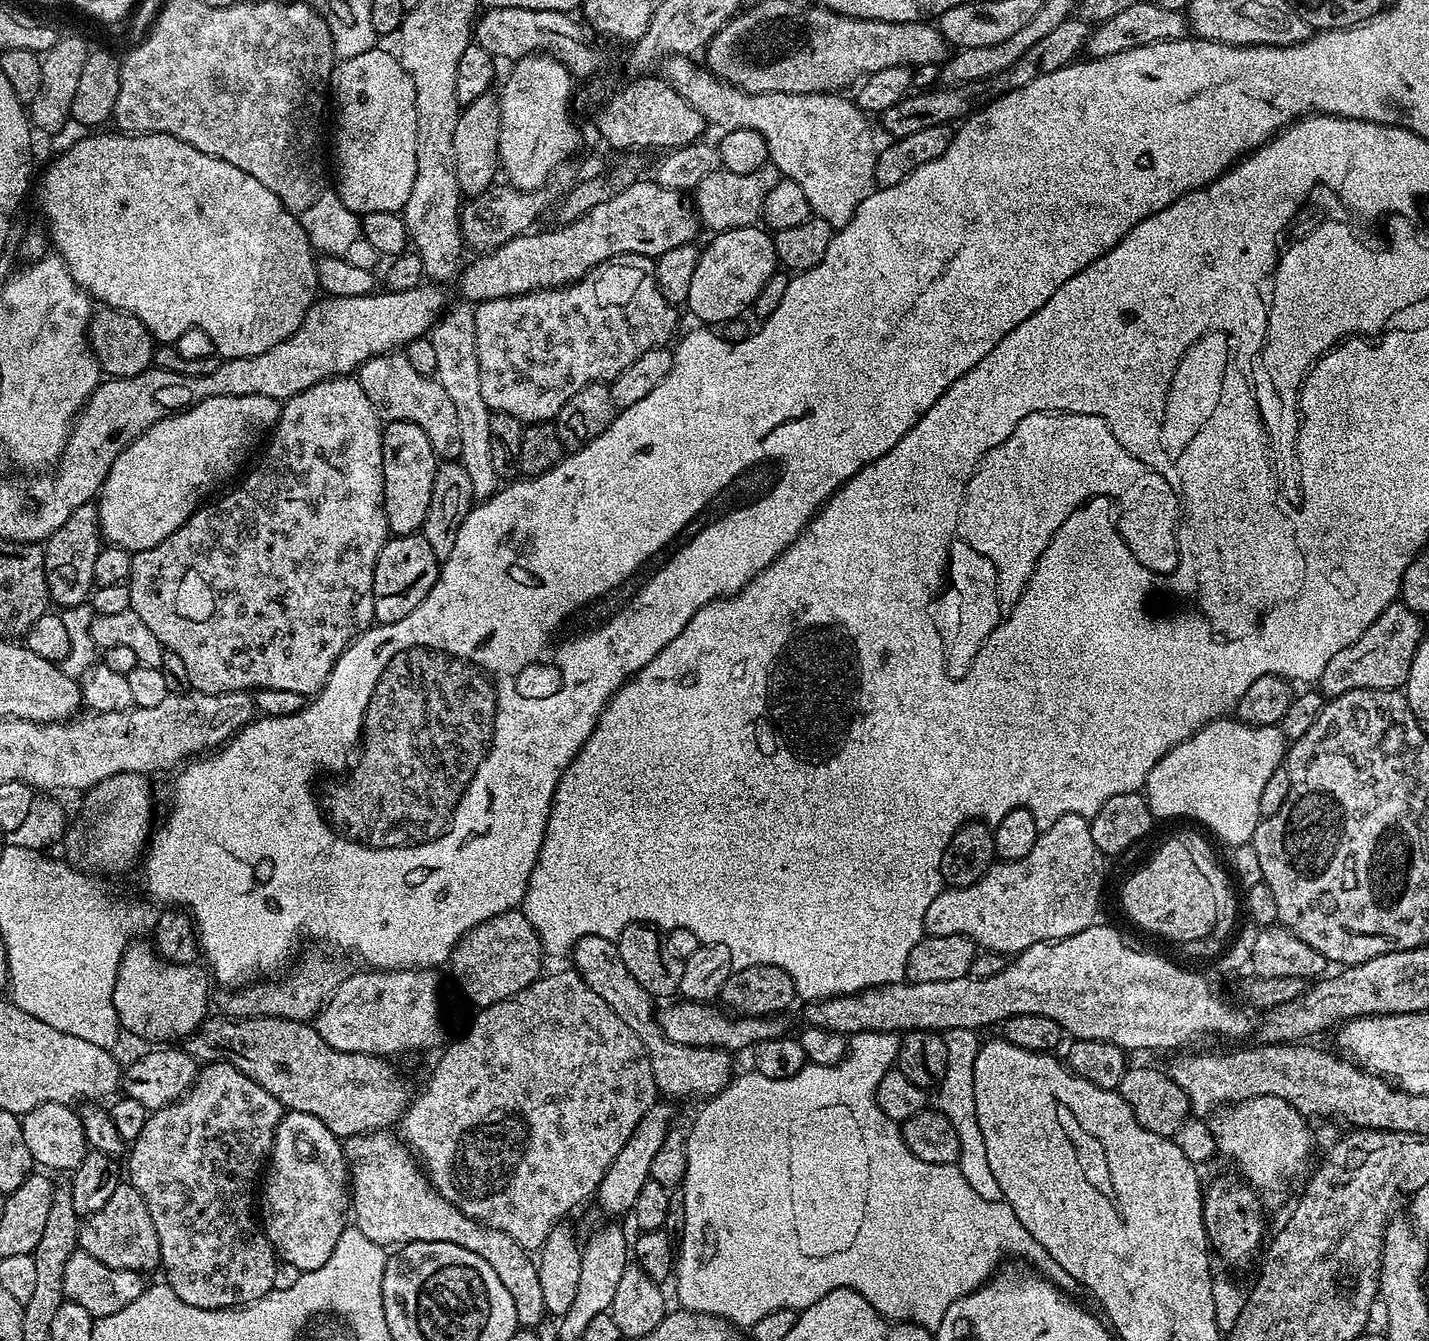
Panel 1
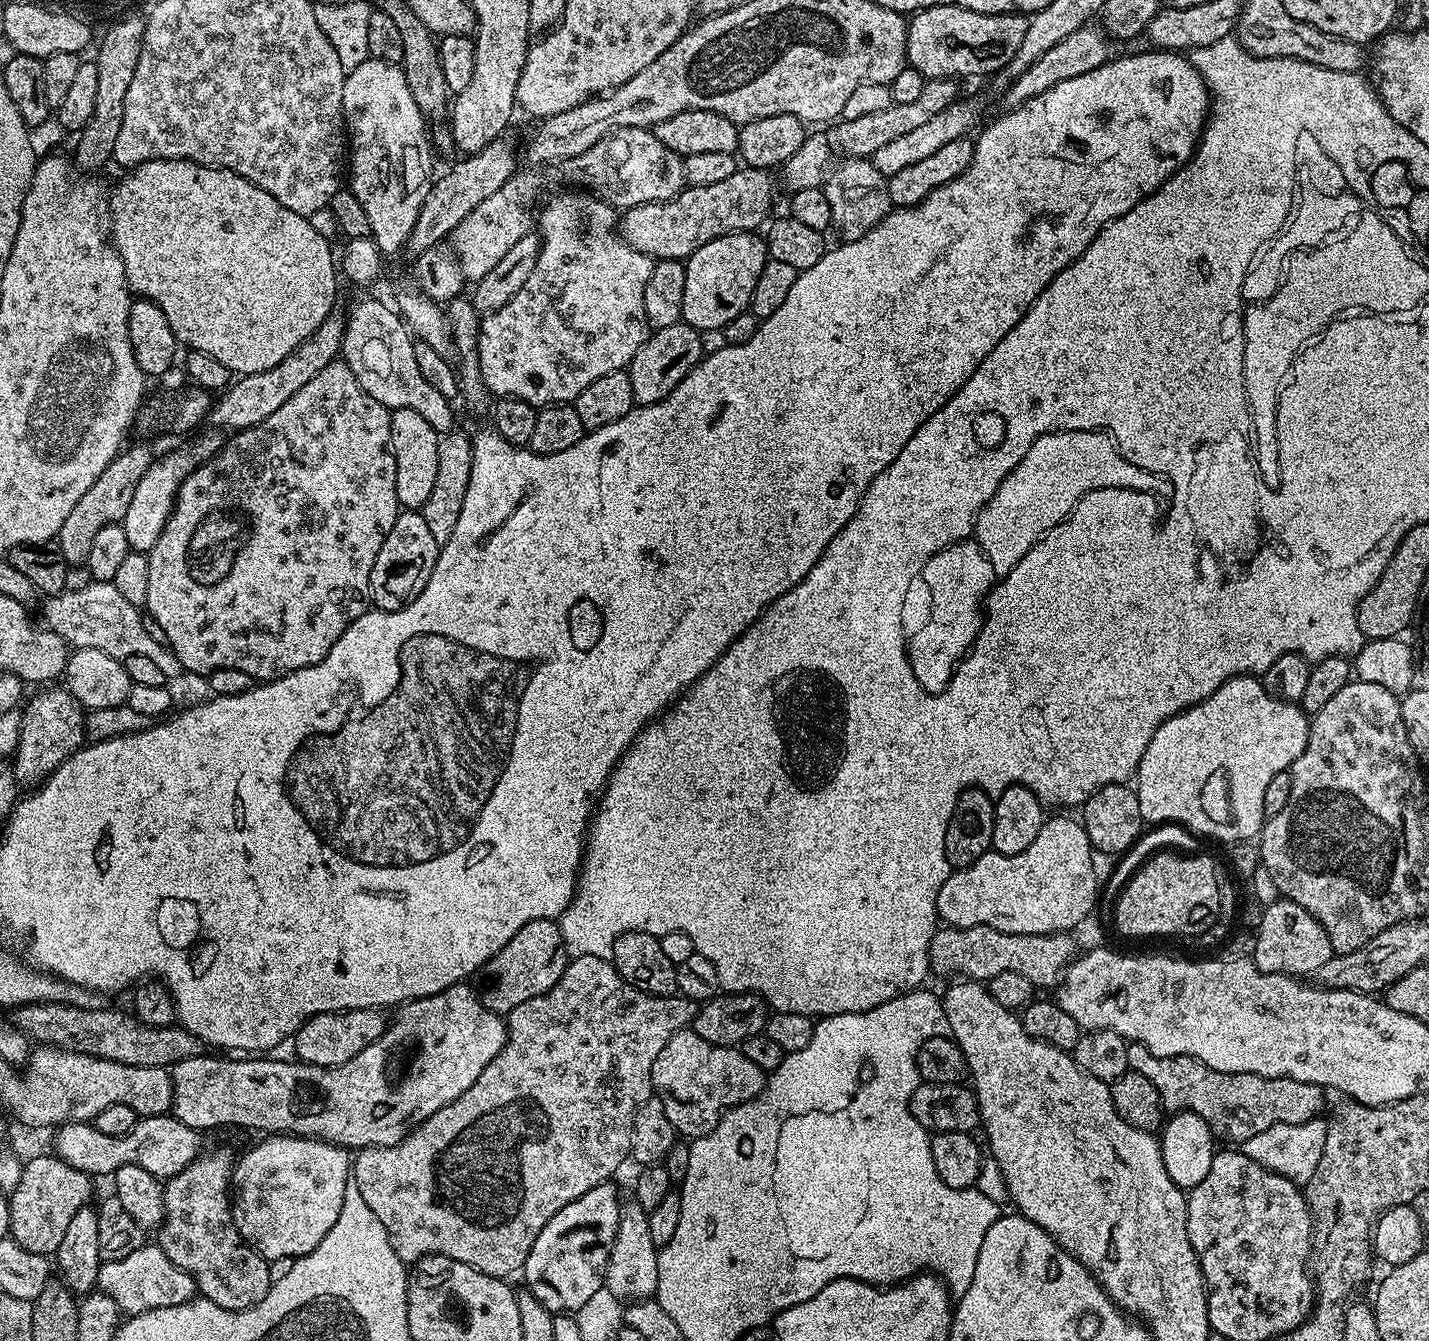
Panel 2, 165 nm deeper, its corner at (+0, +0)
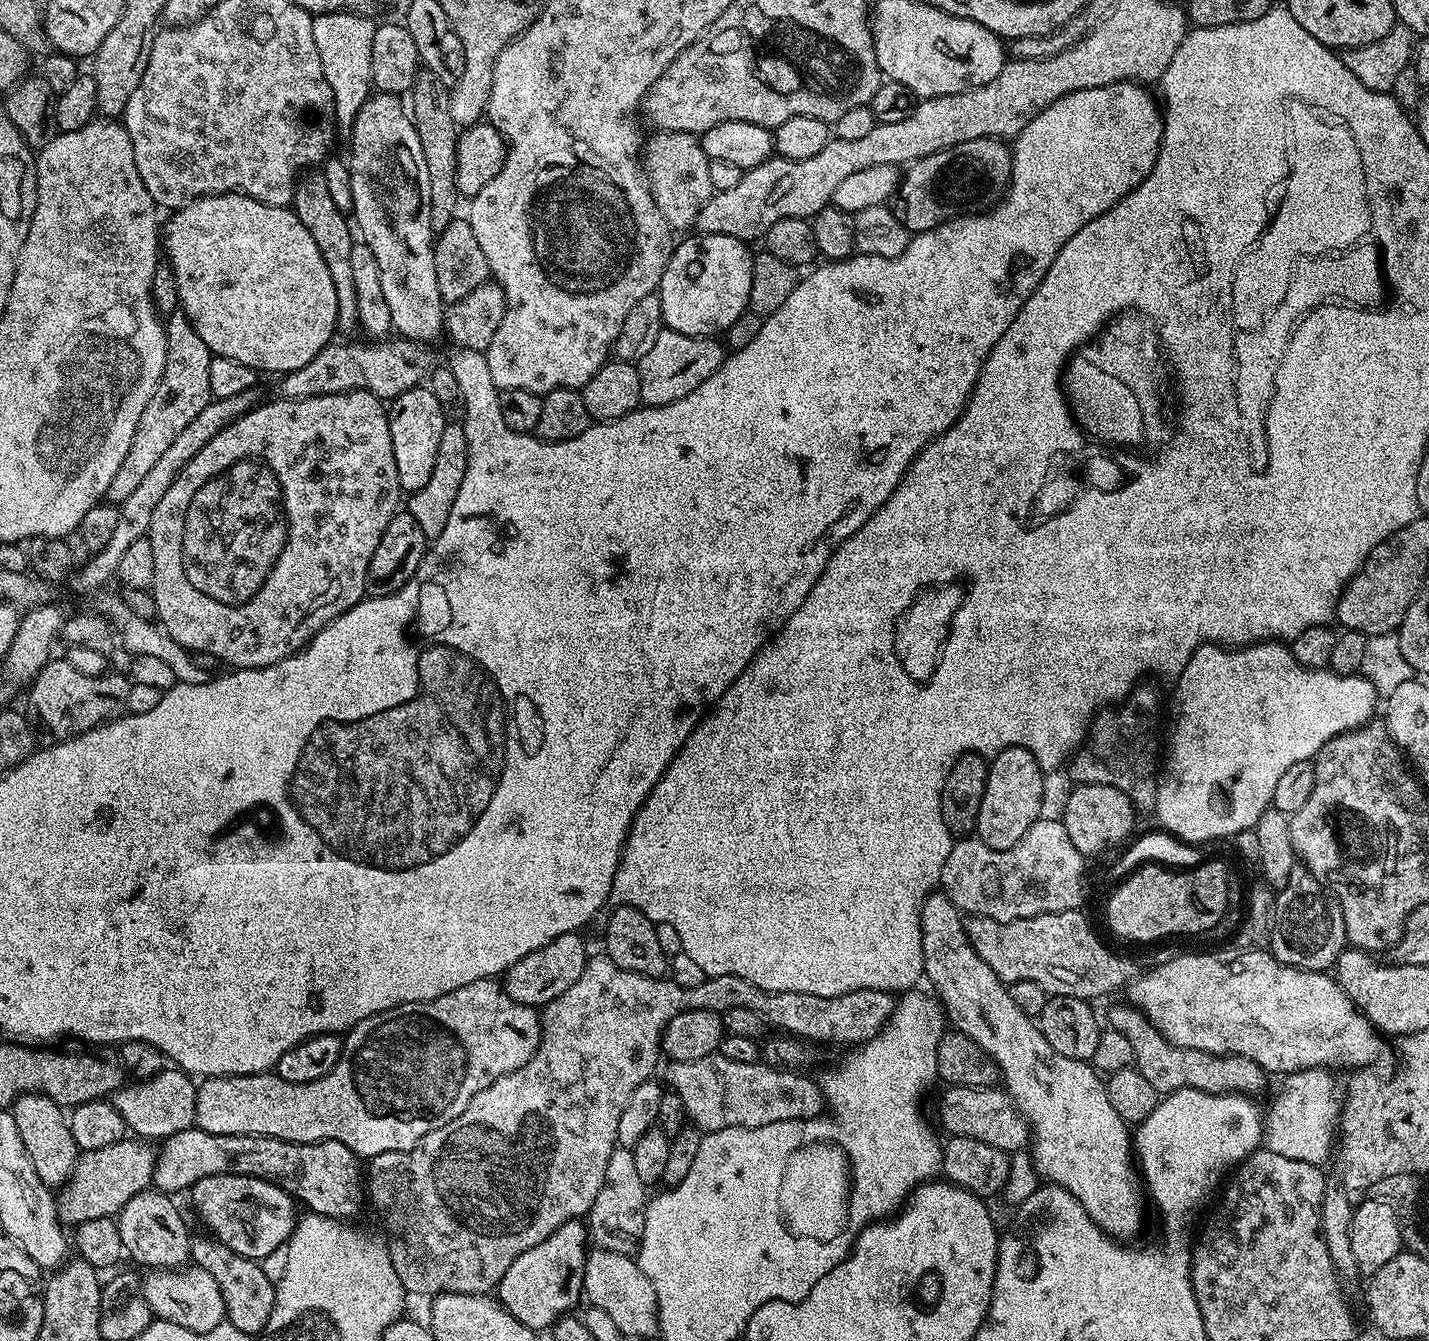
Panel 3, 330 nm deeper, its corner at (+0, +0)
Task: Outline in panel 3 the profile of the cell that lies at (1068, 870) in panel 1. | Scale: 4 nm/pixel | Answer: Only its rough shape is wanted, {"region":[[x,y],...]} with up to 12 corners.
{"region":[[1063,819],[1010,850],[957,839],[942,891],[1010,922],[1079,909],[1086,857]]}

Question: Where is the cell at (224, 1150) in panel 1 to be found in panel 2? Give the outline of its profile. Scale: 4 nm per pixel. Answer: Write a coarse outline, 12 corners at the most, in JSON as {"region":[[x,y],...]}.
{"region":[[201,1151],[164,1184],[158,1247],[197,1293],[241,1312],[268,1261],[238,1234],[234,1156]]}

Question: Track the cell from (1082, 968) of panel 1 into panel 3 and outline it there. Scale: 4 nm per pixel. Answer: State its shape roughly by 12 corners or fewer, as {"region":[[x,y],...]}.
{"region":[[1176,956],[1127,985],[1174,1046],[1364,1070],[1381,1033],[1327,971]]}

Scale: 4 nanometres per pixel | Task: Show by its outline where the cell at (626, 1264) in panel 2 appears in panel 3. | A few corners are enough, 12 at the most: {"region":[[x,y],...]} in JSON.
{"region":[[618,1146],[586,1217],[591,1243],[632,1256],[649,1189]]}

